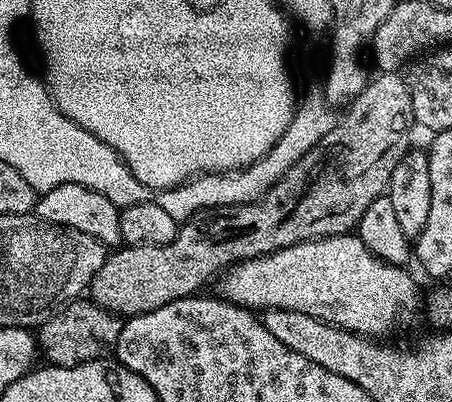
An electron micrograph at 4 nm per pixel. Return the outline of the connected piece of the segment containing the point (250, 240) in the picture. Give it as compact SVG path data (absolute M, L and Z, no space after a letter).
M380 72L379 74L373 75L371 79L369 79L366 87L356 95L356 99L347 105L345 112L348 113L346 113L345 116L341 115L339 119L337 119L336 125L330 130L330 134L326 134L326 138L319 140L309 152L302 154L302 158L298 158L298 162L294 162L294 166L290 166L290 170L286 170L284 177L262 198L258 198L249 204L227 204L221 208L207 208L206 210L202 210L198 214L191 216L190 219L183 221L176 229L176 238L165 244L130 244L109 251L104 257L102 270L98 270L98 274L94 274L92 283L89 284L87 295L98 306L110 310L121 318L146 314L150 310L158 310L162 306L166 306L175 300L197 295L201 290L204 290L200 288L206 287L216 275L217 279L221 274L227 272L232 265L238 264L243 260L258 258L262 254L270 254L274 250L282 250L286 246L294 246L298 242L320 240L324 236L342 236L351 233L353 229L359 225L366 206L370 206L370 202L374 202L379 196L387 193L390 174L394 174L394 166L398 166L398 162L403 158L404 153L409 151L410 144L408 144L408 135L411 134L412 128L414 129L414 121L411 110L410 90L407 88L405 77L396 72Z

